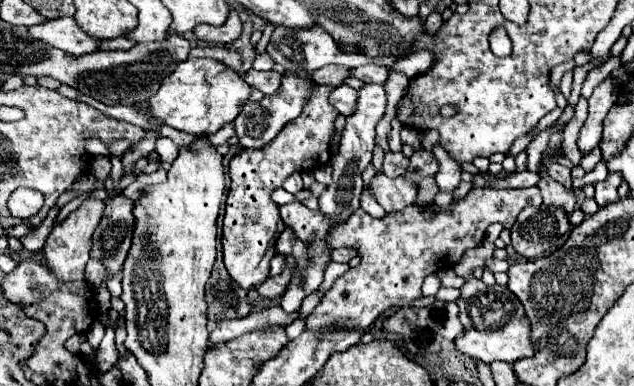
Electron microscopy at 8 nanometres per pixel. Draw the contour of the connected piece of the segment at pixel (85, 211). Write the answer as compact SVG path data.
M88 198L80 204L78 210L68 214L68 218L64 222L54 224L50 236L46 238L46 244L42 248L42 256L44 256L44 264L56 276L56 280L60 280L64 284L74 282L74 280L84 280L84 268L86 268L86 262L90 258L88 256L90 238L92 238L92 232L102 218L102 212L104 212L104 202Z

